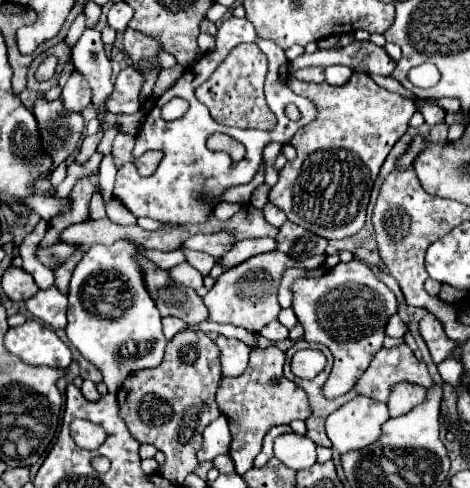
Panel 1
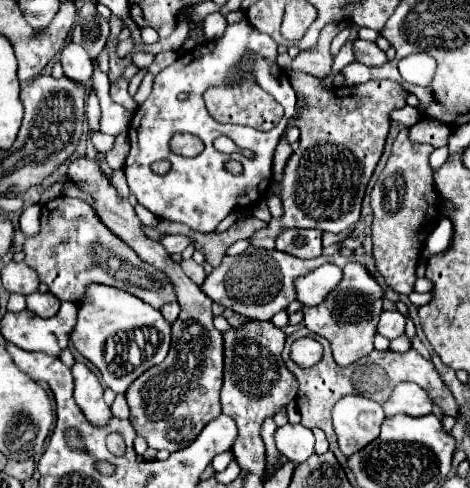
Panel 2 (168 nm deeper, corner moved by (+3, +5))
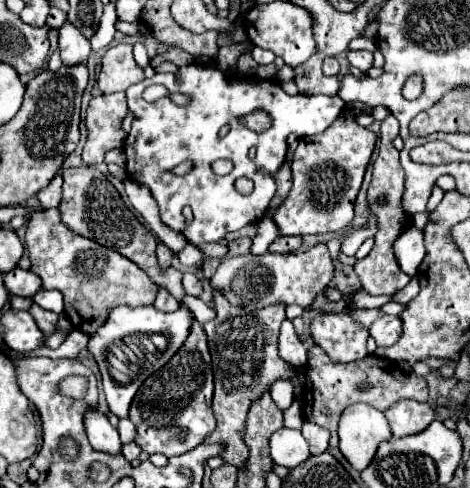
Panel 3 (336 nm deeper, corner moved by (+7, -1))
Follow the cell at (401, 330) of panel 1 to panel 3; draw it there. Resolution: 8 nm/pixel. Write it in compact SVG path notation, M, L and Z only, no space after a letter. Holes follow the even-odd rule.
M380 316L370 328L370 336L376 340L376 346L392 346L400 334L402 322L398 316Z

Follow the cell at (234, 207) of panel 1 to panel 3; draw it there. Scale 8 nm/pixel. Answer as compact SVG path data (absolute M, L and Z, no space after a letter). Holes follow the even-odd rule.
M186 244L176 256L178 256L178 262L180 262L182 266L186 266L186 268L192 268L192 266L202 258L200 248L194 246L194 244Z

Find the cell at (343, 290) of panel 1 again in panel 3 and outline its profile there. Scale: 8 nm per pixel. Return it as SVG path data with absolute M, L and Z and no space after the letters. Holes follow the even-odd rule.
M326 314L314 318L310 332L316 344L324 348L334 362L354 362L368 354L368 330L360 328L350 314Z

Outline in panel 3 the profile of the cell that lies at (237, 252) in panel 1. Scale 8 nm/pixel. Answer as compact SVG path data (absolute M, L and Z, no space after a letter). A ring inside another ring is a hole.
M344 110L336 122L320 136L306 136L294 150L292 162L292 190L284 204L274 210L274 220L280 234L306 236L322 232L338 232L354 218L354 200L360 190L366 166L370 162L376 136L356 124L356 114Z

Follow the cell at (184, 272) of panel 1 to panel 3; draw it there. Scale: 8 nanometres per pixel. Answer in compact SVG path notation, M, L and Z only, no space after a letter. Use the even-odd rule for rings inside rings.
M192 272L184 274L184 290L190 296L200 296L202 294L202 282L200 282L200 278L196 274L192 274Z

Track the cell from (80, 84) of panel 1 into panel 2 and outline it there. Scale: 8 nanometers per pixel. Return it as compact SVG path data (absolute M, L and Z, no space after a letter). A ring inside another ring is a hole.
M74 42L68 44L60 54L60 64L62 64L64 76L68 80L76 80L76 84L84 84L84 88L90 86L94 66L82 46L78 46Z

